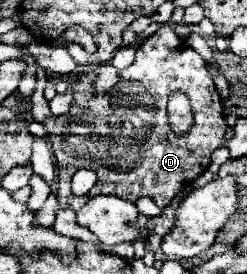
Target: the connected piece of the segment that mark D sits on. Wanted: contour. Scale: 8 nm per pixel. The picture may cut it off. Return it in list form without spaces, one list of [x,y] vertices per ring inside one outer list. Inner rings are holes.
[[[161,25],[159,31],[153,33],[151,37],[147,37],[141,45],[141,55],[147,55],[159,63],[153,79],[149,79],[149,83],[119,81],[117,85],[141,85],[141,89],[145,89],[145,93],[149,93],[153,97],[157,109],[161,109],[161,105],[167,105],[169,93],[173,93],[173,89],[183,89],[189,95],[193,113],[193,125],[189,137],[173,137],[173,133],[169,133],[168,121],[165,125],[153,125],[153,129],[137,127],[135,139],[81,137],[81,139],[85,139],[85,145],[113,145],[117,153],[119,151],[125,153],[125,155],[121,155],[121,159],[113,155],[115,165],[93,165],[93,161],[85,161],[85,157],[77,157],[77,153],[69,153],[69,149],[61,149],[61,135],[53,135],[49,141],[53,143],[53,153],[57,159],[57,179],[59,179],[57,181],[57,199],[59,199],[61,209],[79,211],[81,205],[85,205],[87,199],[91,199],[95,195],[117,195],[127,201],[137,201],[139,197],[151,197],[153,201],[163,201],[163,207],[167,207],[169,201],[179,191],[183,191],[183,187],[187,187],[193,179],[197,179],[201,173],[207,171],[209,157],[217,147],[221,147],[221,141],[223,141],[223,135],[227,129],[223,101],[217,95],[213,77],[209,77],[205,61],[199,57],[199,53],[185,49],[185,47],[179,47],[179,49],[175,47],[175,45],[183,45],[183,43],[185,41],[173,33],[171,25]],[[133,143],[137,143],[137,145],[131,149],[129,145],[133,145]],[[127,153],[129,153],[129,157],[127,157]],[[129,160],[135,162],[131,169],[128,167]],[[77,169],[95,171],[97,183],[91,189],[91,193],[95,193],[95,195],[81,195],[81,197],[73,195],[71,177],[77,173]]]

